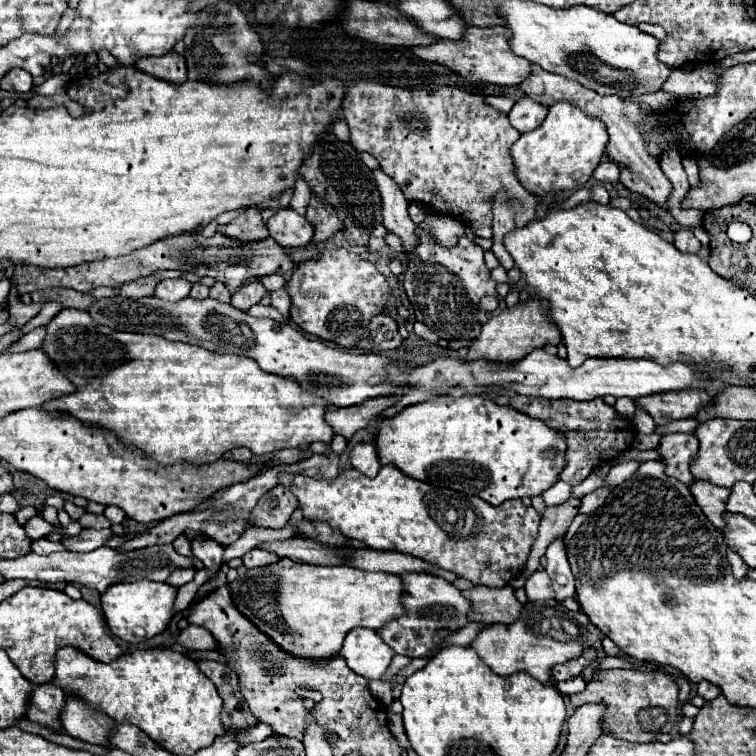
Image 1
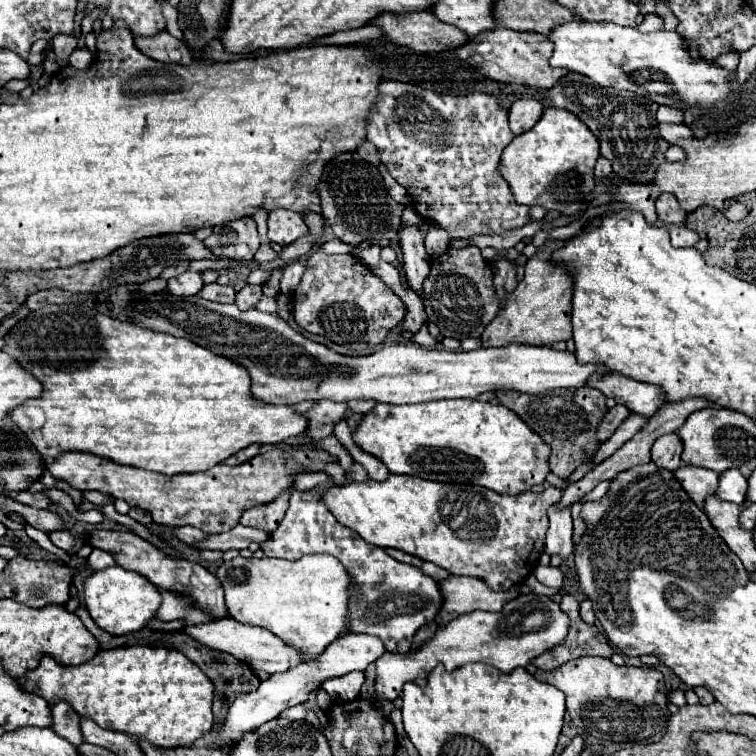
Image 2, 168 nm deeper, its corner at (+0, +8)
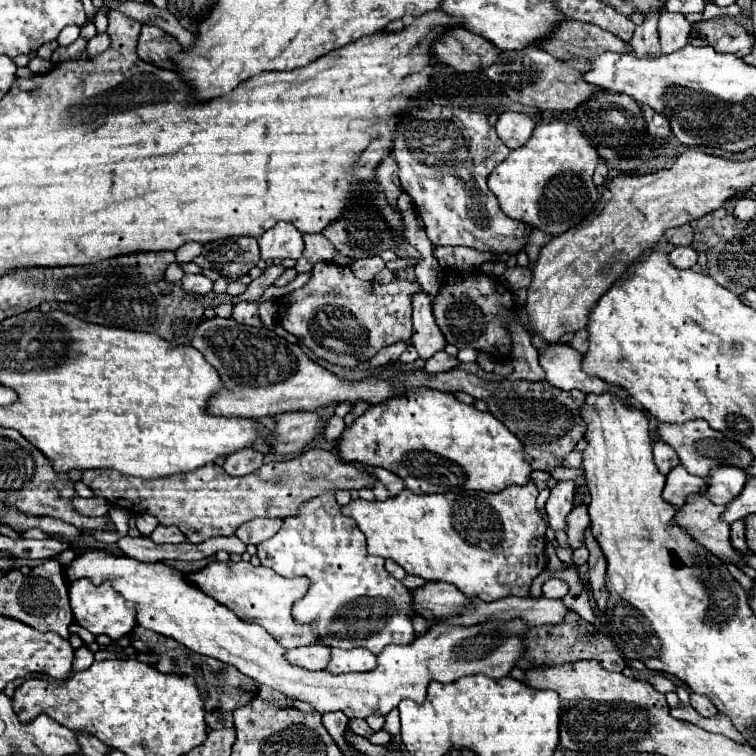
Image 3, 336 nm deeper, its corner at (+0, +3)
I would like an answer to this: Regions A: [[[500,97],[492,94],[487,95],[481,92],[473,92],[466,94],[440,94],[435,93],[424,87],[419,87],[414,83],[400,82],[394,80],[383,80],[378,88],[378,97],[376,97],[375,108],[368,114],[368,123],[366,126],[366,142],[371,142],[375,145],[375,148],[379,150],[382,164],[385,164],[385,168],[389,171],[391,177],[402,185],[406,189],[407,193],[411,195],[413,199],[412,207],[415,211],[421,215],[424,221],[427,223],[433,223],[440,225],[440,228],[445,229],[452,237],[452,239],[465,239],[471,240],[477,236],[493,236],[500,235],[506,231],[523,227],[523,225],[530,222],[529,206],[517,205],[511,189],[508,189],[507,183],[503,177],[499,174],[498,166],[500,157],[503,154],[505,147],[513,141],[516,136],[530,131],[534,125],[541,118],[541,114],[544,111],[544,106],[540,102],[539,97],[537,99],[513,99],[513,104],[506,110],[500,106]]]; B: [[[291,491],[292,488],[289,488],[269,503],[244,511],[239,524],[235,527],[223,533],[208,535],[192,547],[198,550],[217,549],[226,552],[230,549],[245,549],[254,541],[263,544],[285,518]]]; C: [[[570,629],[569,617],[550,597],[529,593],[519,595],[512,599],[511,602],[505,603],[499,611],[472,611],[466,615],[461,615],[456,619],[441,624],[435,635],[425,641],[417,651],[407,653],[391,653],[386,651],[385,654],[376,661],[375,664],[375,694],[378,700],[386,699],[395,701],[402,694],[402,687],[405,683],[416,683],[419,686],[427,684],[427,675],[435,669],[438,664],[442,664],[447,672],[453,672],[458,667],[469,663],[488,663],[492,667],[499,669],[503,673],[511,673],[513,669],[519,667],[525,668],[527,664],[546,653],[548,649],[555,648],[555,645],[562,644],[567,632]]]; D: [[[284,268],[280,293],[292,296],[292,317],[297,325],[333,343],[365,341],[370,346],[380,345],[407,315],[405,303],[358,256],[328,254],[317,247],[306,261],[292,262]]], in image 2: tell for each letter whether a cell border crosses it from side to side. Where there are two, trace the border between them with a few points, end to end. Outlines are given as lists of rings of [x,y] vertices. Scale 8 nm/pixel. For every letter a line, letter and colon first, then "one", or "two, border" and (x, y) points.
A: two, border (508, 110), (508, 127), (515, 136)
B: two, border (239, 524), (253, 526), (269, 533)
C: one
D: two, border (305, 261), (304, 271), (291, 293), (292, 295)

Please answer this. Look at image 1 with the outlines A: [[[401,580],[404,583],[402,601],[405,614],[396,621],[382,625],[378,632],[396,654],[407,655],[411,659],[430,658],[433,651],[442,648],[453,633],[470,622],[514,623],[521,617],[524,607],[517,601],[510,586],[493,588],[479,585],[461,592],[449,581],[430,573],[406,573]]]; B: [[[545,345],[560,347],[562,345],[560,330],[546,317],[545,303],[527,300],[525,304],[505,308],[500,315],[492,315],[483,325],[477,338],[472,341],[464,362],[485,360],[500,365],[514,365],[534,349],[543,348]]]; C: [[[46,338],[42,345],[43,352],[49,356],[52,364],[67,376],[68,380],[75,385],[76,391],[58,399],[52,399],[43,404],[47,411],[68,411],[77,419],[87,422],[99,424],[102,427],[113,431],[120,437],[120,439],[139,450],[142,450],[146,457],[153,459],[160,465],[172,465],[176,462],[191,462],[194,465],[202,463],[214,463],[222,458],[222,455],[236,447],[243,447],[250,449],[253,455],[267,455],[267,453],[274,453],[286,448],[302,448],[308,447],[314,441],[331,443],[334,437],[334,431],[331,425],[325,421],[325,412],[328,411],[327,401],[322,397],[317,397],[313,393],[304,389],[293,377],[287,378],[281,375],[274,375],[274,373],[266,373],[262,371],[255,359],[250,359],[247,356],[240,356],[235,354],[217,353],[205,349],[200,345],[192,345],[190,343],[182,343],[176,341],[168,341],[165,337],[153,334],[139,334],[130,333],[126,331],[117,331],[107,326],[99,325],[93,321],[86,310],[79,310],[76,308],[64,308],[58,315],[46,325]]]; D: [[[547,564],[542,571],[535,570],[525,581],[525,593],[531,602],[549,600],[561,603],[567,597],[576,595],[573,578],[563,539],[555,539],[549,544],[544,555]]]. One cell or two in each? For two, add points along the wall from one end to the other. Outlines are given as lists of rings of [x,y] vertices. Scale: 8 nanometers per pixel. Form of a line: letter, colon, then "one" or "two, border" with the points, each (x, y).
A: two, border (462, 592), (471, 604), (470, 621)
B: one
C: one
D: two, border (544, 569), (550, 580), (554, 597)

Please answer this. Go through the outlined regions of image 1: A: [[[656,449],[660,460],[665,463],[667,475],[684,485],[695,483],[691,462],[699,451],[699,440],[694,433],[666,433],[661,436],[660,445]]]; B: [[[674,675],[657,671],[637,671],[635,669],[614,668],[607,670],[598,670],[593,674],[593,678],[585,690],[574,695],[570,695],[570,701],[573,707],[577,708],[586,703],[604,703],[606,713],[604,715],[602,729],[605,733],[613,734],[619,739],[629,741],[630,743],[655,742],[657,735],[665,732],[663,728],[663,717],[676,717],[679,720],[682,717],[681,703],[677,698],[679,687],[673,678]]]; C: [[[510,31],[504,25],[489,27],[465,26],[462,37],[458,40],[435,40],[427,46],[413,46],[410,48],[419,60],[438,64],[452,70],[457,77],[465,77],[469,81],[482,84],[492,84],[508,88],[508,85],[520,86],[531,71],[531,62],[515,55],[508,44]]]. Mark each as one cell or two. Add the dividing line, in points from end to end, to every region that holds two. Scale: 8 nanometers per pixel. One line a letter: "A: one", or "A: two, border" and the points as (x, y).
A: one
B: one
C: one

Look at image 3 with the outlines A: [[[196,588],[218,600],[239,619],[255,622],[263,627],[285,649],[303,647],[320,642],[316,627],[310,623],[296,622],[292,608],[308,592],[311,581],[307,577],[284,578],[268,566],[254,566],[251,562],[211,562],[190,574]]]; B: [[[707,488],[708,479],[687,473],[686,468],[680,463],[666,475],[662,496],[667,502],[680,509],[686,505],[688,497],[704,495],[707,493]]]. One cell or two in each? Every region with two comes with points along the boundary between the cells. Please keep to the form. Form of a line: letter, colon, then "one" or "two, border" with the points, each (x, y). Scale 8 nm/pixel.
A: one
B: one

